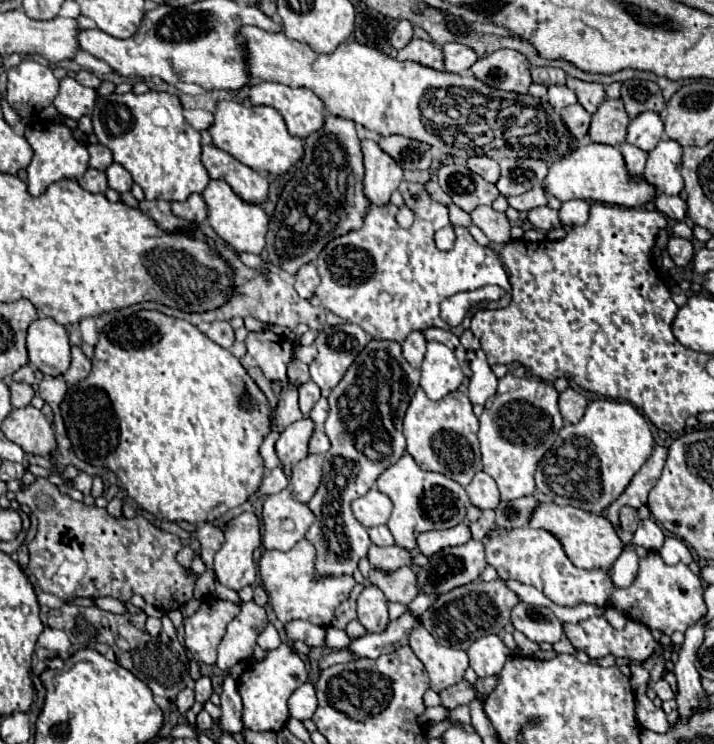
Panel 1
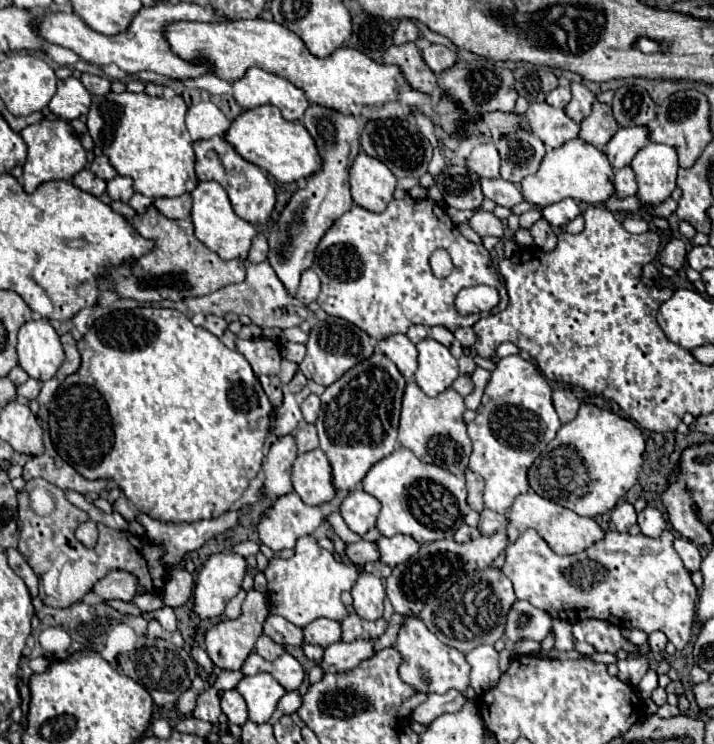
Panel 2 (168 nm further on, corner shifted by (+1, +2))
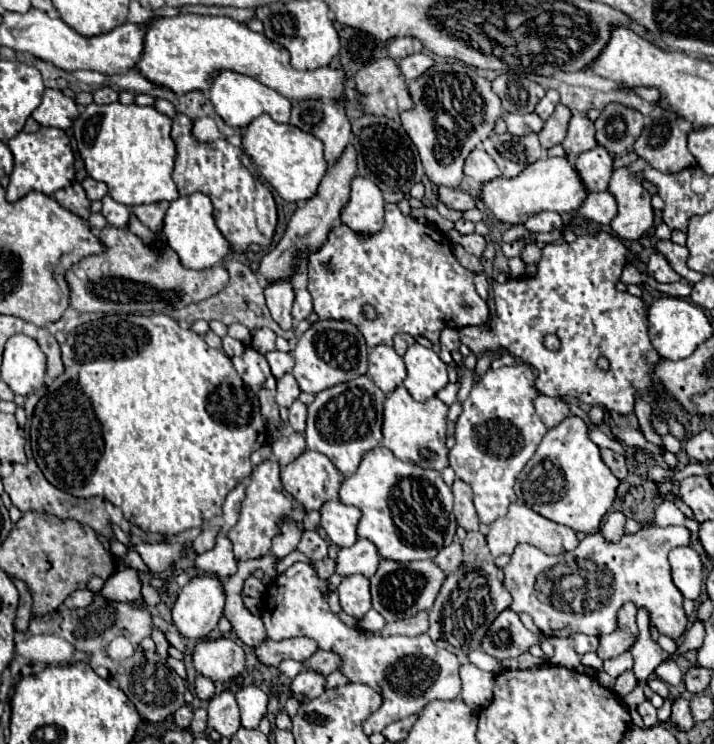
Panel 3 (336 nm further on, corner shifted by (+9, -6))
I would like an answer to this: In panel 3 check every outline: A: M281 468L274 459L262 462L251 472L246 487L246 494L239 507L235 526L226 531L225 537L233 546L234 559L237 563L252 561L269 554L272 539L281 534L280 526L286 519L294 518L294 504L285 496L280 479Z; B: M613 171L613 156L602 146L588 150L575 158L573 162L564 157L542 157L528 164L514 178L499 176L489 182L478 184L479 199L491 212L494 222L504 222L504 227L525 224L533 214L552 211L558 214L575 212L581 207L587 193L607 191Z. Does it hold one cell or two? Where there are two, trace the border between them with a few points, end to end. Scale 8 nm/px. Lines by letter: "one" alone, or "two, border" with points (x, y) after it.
A: one
B: two, border (572, 162), (572, 168), (586, 193)

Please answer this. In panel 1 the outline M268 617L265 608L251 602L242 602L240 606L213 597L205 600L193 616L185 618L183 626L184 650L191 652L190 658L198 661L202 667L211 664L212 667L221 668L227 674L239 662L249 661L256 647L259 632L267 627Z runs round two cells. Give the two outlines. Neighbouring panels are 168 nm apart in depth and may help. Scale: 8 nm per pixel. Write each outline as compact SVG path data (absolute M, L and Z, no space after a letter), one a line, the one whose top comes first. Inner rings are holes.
M213 597L211 600L205 600L205 602L201 603L201 607L193 616L185 618L182 624L182 628L185 630L184 650L189 650L193 654L190 655L190 658L198 661L202 667L205 667L205 664L211 664L212 667L215 667L219 642L223 639L228 624L234 620L239 611L240 606L233 604L233 602Z
M242 602L240 611L228 624L223 639L217 648L215 668L227 674L239 662L249 661L256 647L259 632L267 627L268 617L265 608L251 602Z

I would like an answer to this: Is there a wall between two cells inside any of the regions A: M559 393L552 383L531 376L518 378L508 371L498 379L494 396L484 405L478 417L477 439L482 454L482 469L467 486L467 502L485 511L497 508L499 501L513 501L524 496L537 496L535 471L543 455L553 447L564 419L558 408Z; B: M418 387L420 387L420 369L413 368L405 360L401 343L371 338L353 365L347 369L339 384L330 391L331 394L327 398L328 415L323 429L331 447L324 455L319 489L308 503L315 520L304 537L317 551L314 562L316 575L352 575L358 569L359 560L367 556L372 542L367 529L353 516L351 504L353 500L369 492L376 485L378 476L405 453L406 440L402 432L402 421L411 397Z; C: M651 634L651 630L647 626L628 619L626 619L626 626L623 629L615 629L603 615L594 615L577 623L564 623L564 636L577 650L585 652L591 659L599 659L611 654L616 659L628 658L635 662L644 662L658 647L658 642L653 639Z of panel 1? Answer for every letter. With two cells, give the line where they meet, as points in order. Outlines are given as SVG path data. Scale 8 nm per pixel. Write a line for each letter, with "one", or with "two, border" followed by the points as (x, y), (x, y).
A: two, border (481, 470), (484, 470), (492, 477), (498, 488), (500, 500)
B: one
C: one

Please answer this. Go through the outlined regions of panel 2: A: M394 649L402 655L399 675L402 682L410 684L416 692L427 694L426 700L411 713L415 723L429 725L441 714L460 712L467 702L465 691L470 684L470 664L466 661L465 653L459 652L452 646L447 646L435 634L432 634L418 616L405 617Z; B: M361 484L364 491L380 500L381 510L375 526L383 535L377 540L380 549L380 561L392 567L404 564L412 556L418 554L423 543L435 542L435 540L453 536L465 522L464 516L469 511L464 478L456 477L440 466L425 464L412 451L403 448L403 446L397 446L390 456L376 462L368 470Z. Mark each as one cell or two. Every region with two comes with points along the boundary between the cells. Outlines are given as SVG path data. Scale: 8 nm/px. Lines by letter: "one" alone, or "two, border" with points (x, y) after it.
A: two, border (464, 693), (458, 689), (451, 688), (442, 693), (431, 692), (427, 695)
B: two, border (383, 537), (402, 533), (411, 535), (422, 543)

